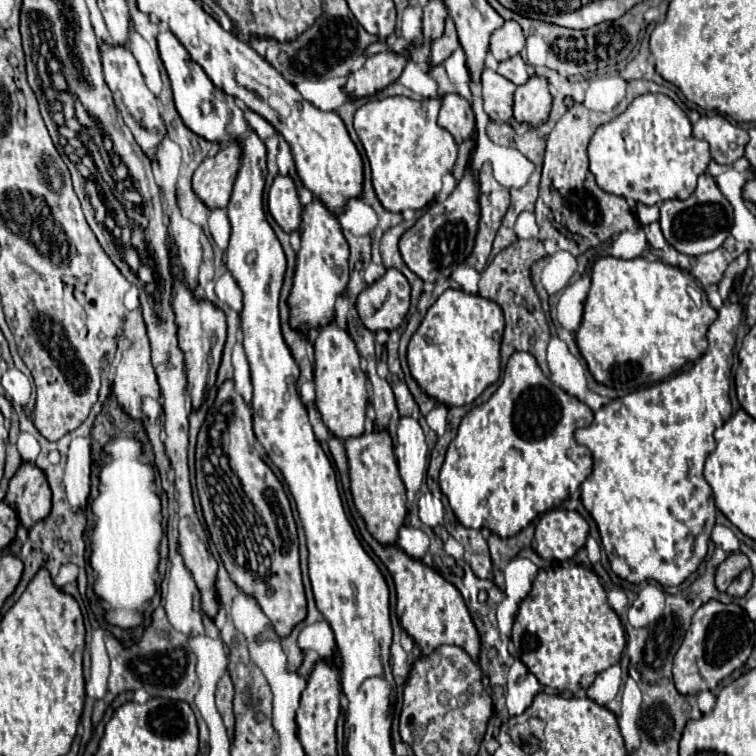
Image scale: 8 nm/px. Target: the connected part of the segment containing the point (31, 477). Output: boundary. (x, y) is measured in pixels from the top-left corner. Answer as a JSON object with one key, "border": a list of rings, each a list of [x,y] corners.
{"border":[[[22,462],[10,480],[4,502],[16,510],[24,528],[32,528],[50,514],[50,498],[52,494],[44,472],[36,464]]]}

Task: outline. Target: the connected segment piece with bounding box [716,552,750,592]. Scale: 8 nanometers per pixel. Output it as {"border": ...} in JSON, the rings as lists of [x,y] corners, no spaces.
{"border":[[[742,552],[730,554],[718,568],[716,568],[716,588],[720,592],[726,592],[726,588],[732,584],[734,578],[738,578],[742,574],[742,570],[746,570],[750,566],[748,558]]]}

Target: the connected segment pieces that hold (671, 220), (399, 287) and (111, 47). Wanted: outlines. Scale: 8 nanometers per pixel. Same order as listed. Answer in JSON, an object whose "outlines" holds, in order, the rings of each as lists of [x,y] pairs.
{"outlines":[[[[710,174],[698,178],[698,188],[688,200],[668,200],[660,206],[660,226],[666,242],[678,252],[700,256],[722,246],[732,228],[732,206]]],[[[388,268],[374,284],[366,286],[356,302],[360,320],[372,332],[396,330],[410,308],[410,284],[402,272]]],[[[102,42],[100,44],[100,54],[102,54],[102,68],[104,68],[104,78],[108,88],[114,94],[114,102],[116,108],[120,110],[126,126],[132,130],[136,142],[140,144],[140,148],[146,152],[148,158],[154,158],[154,148],[156,144],[164,138],[166,128],[162,124],[160,118],[160,100],[150,92],[150,88],[146,86],[142,72],[138,68],[136,58],[132,56],[132,52],[126,46],[120,44],[108,44]]]]}

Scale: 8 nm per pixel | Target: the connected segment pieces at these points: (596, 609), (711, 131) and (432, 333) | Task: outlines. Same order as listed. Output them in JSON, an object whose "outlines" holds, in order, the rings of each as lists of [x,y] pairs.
{"outlines":[[[[548,564],[540,568],[530,594],[520,604],[510,638],[514,644],[514,656],[520,658],[526,664],[526,668],[530,668],[530,672],[534,672],[542,686],[556,688],[560,692],[570,690],[572,694],[586,690],[600,672],[616,664],[626,646],[622,622],[618,614],[608,606],[606,590],[600,586],[598,576],[590,568],[562,564]]],[[[702,116],[694,124],[694,136],[710,144],[712,158],[718,164],[732,164],[744,156],[748,144],[748,132],[736,124],[730,124],[722,116]]],[[[446,290],[426,312],[408,344],[408,368],[422,392],[440,404],[472,404],[500,376],[500,342],[504,316],[492,300]]]]}

